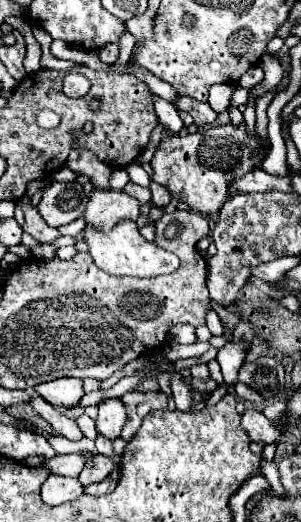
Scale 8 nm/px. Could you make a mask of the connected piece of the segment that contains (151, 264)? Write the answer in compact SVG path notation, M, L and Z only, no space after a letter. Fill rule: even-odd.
M121 220L117 222L111 232L103 232L93 228L93 226L85 226L83 230L85 234L85 242L89 246L89 254L93 258L93 262L105 270L107 274L113 276L135 276L135 278L149 278L149 276L161 276L167 272L173 272L179 266L179 258L173 252L167 252L163 248L159 248L155 242L147 242L139 230L137 224L131 220Z

